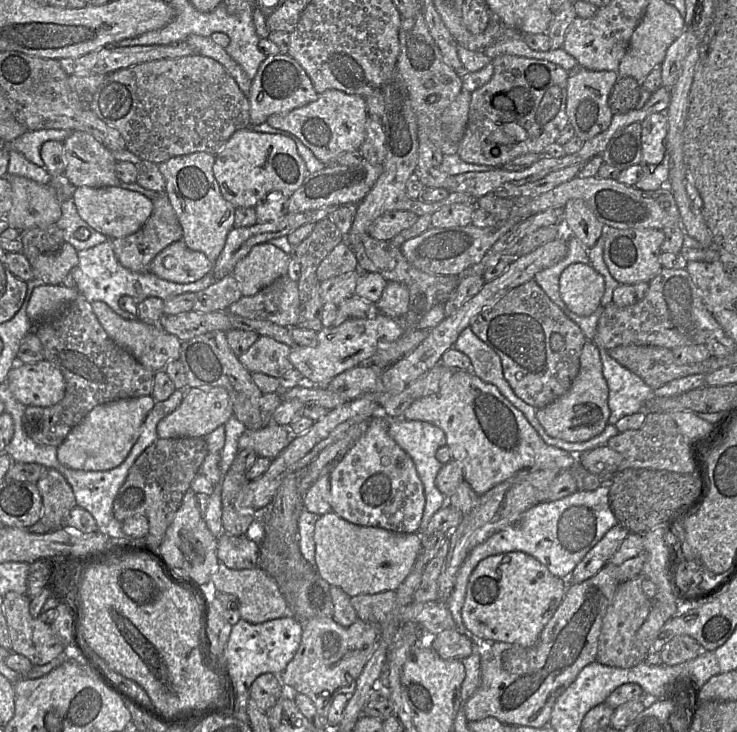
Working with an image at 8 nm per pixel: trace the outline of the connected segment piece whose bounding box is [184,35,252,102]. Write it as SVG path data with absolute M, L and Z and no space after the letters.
M190 35L184 42L191 46L198 55L209 57L219 62L234 78L249 102L248 95L252 80L247 77L242 68L227 54L224 48L216 44L211 37L199 35Z

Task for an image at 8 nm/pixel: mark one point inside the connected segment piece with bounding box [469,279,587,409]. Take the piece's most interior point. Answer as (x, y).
(518, 326)

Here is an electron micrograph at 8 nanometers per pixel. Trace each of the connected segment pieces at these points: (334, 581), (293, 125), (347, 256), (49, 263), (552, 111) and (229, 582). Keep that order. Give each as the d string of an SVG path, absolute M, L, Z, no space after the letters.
M329 474L321 475L302 495L304 508L319 517L315 523L315 564L318 574L329 585L344 590L349 596L375 594L396 589L411 572L422 548L422 538L418 533L397 533L379 527L353 524L332 511Z
M330 89L319 94L316 101L287 114L274 114L266 123L273 128L294 134L313 155L328 166L344 153L359 150L366 136L367 105L365 98Z
M343 240L323 259L317 268L320 282L358 269L353 249Z
M64 242L61 248L49 254L40 254L29 260L34 279L44 284L63 284L64 279L79 262L78 251L69 242Z
M507 54L493 58L491 64L494 67L491 79L471 93L468 122L457 155L467 163L501 167L522 154L543 154L569 122L565 108L570 72L546 60Z
M219 562L207 587L211 588L211 592L229 593L236 596L239 601L240 619L250 623L259 624L290 615L288 604L276 580L260 567L234 570Z

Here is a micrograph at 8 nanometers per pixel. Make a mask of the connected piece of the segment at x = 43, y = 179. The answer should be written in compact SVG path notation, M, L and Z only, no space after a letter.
M61 129L27 130L6 143L6 149L10 151L7 174L22 176L44 185L49 184L51 175L44 167L41 147L48 140L64 142L72 132L73 130Z

